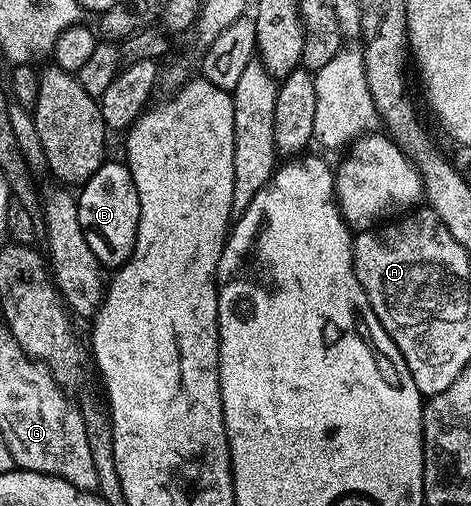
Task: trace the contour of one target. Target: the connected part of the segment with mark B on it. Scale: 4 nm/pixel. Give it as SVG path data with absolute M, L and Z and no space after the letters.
M107 161L100 169L96 169L96 173L92 173L88 182L81 184L79 191L82 192L77 192L76 202L84 241L88 241L92 253L96 253L103 268L117 269L124 266L134 252L140 221L140 197L136 193L130 168L122 161Z

